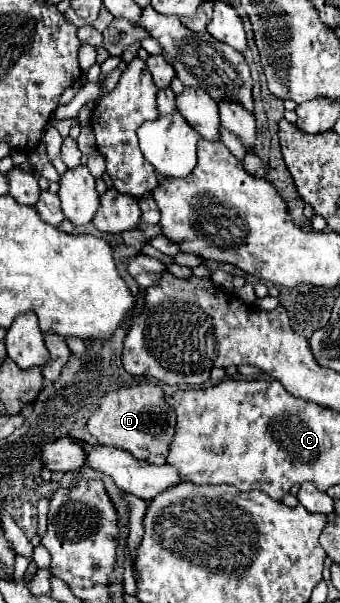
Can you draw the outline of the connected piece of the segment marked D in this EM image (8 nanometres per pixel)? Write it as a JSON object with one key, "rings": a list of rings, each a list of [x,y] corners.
{"rings":[[[138,383],[110,391],[100,399],[100,407],[88,419],[88,431],[98,437],[100,445],[118,447],[130,451],[136,459],[146,459],[148,455],[168,453],[176,427],[176,415],[158,383]]]}

